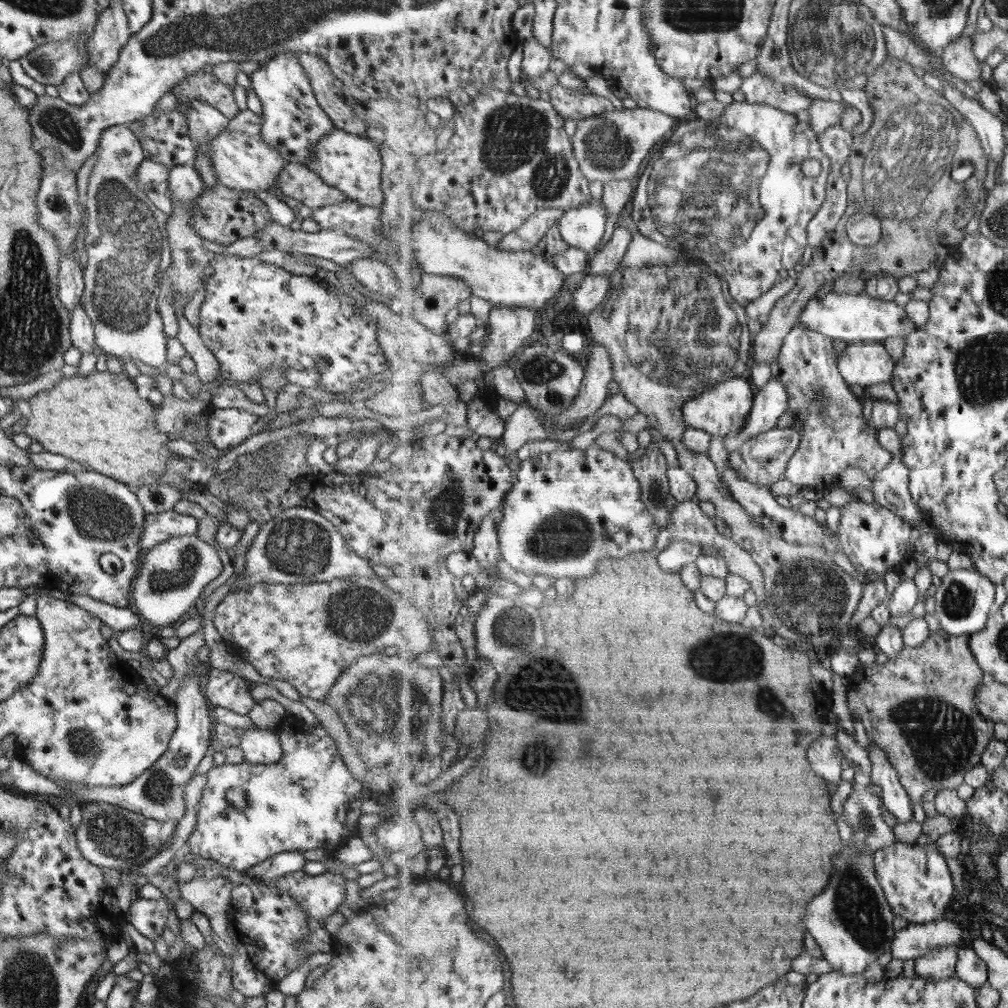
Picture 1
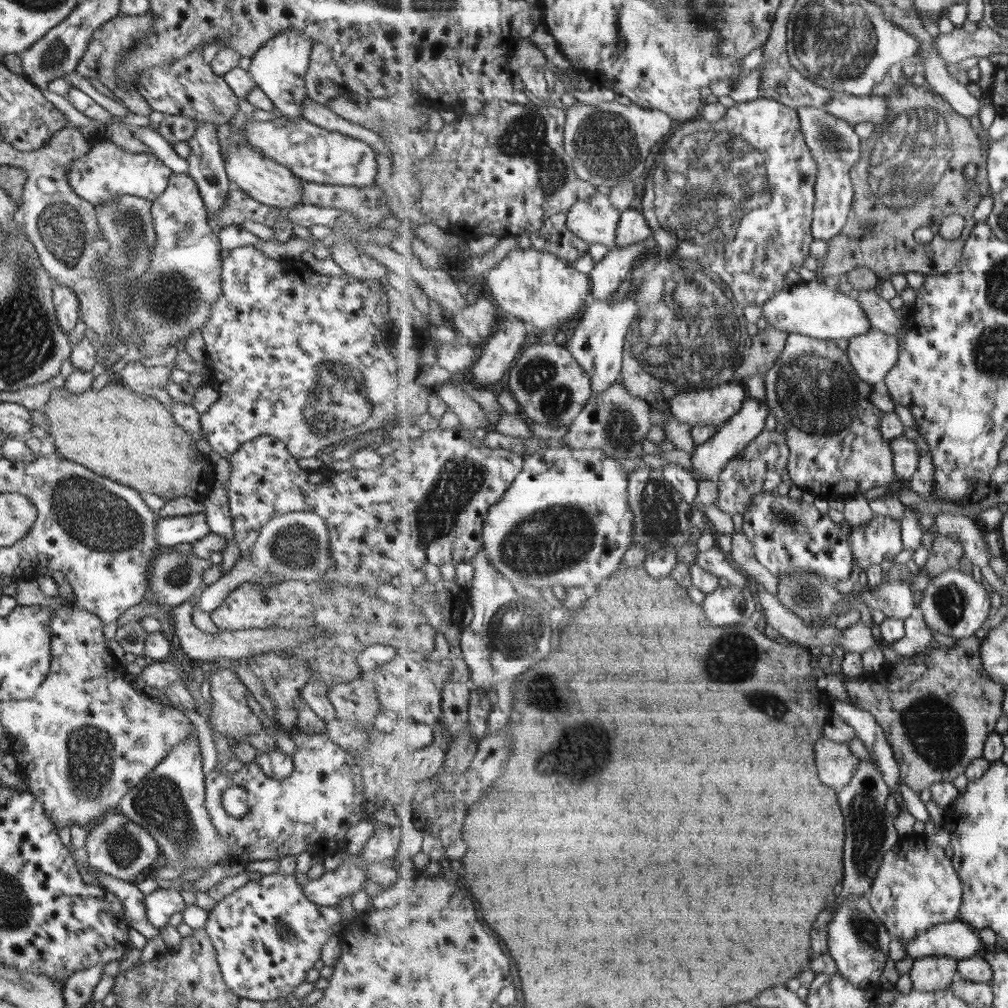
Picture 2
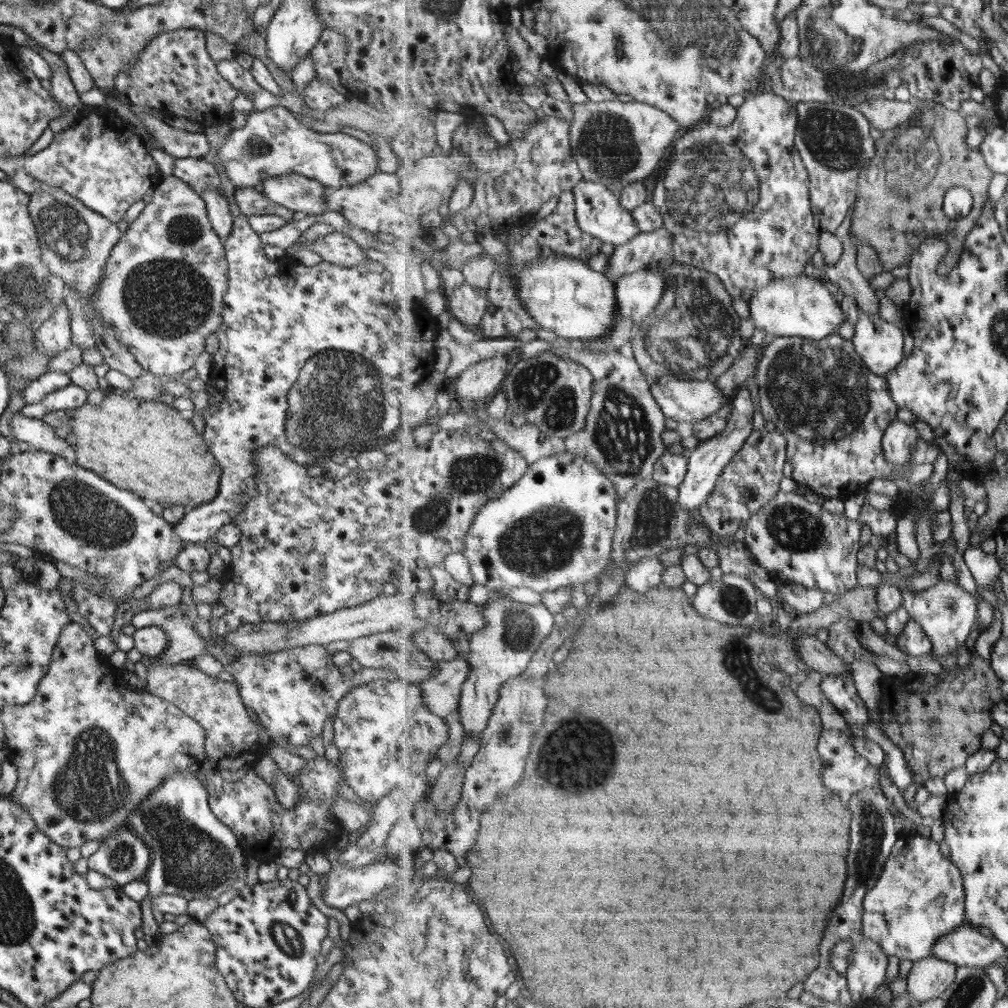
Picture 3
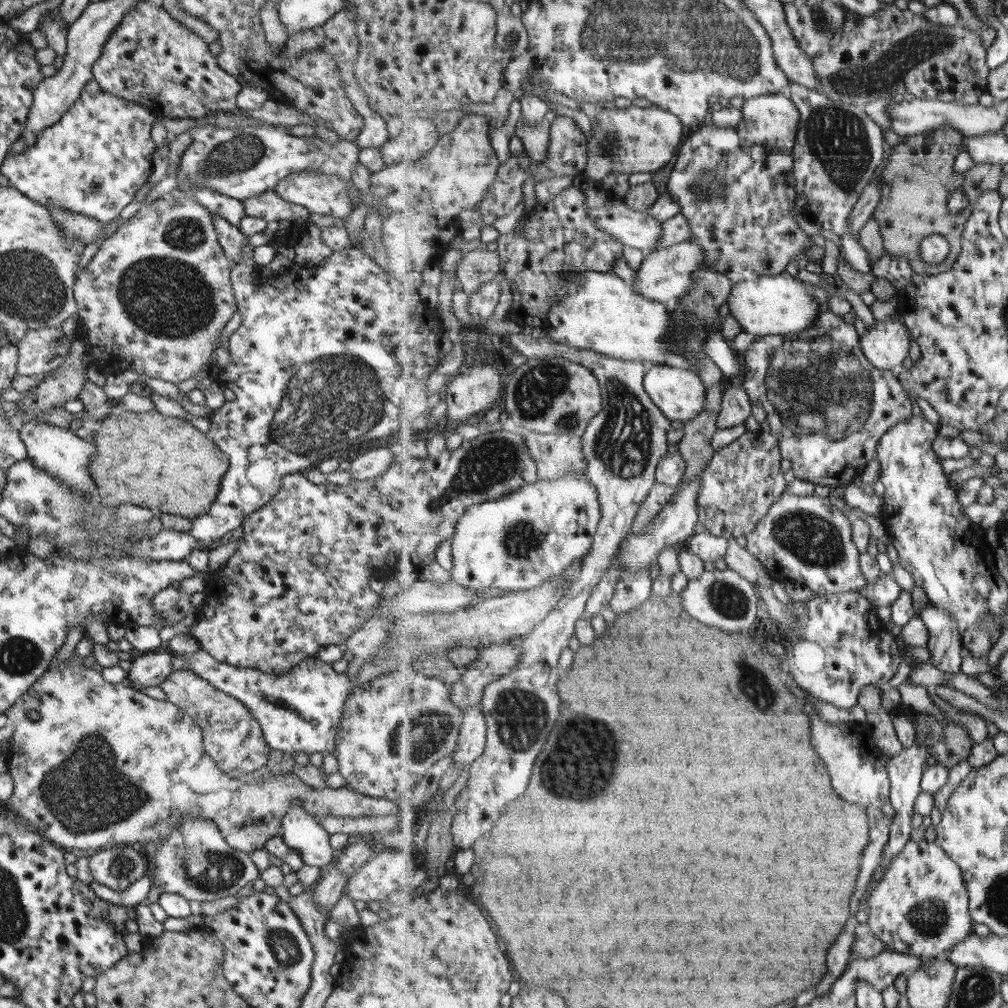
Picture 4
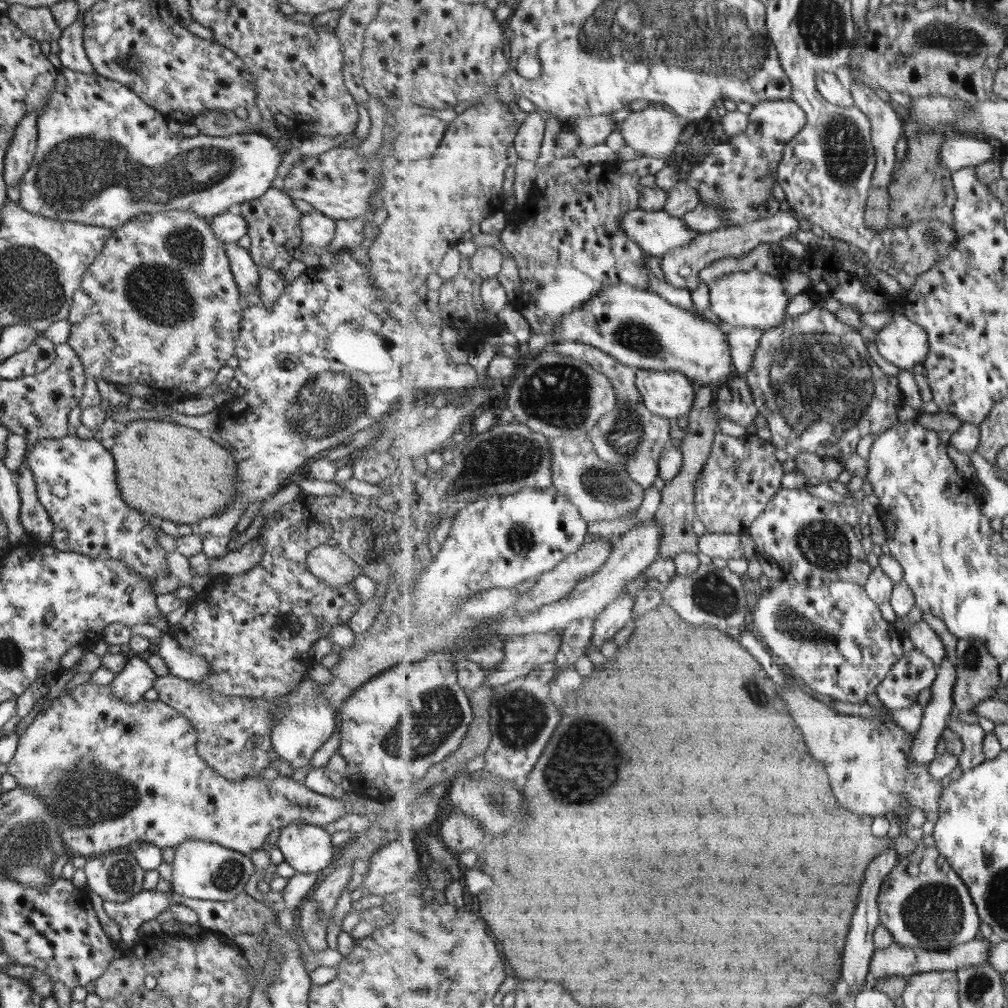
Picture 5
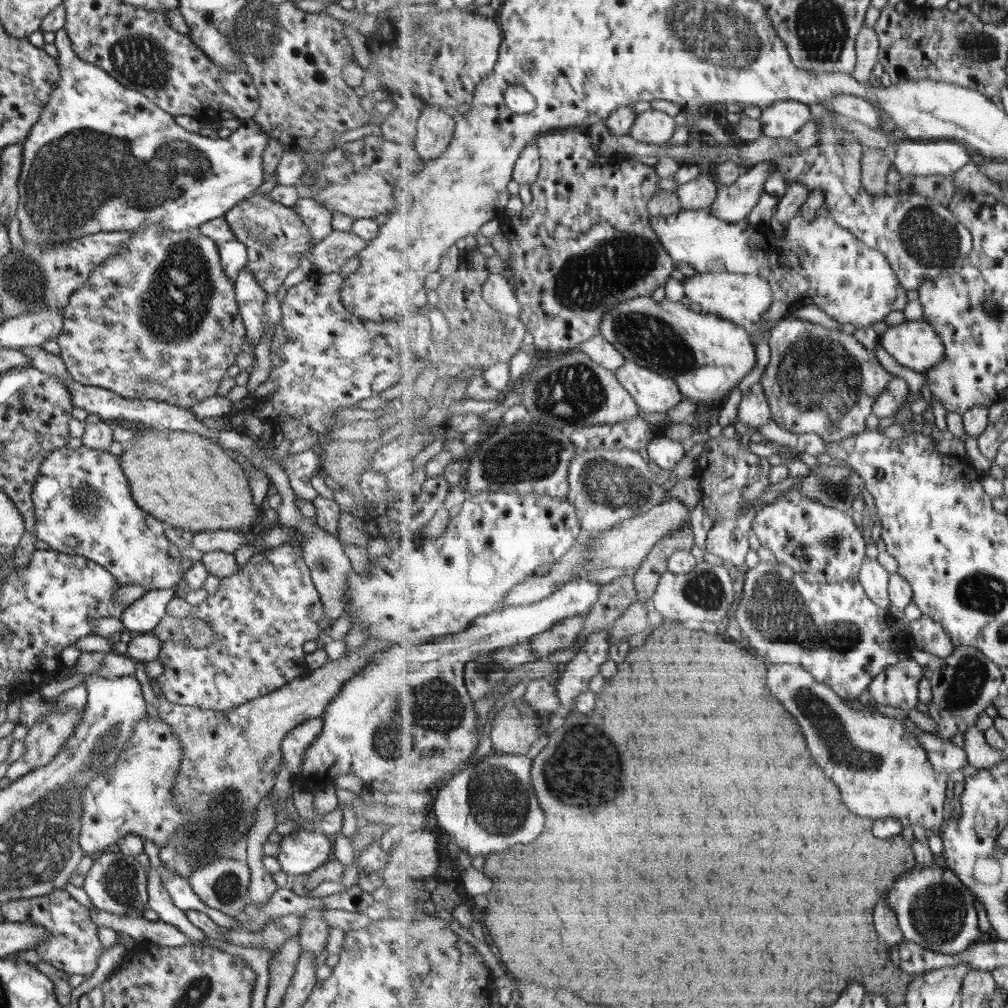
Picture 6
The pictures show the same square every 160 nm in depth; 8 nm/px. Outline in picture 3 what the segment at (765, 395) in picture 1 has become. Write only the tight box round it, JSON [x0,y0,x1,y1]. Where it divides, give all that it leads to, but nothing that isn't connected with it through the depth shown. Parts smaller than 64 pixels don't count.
[678,381,755,512]

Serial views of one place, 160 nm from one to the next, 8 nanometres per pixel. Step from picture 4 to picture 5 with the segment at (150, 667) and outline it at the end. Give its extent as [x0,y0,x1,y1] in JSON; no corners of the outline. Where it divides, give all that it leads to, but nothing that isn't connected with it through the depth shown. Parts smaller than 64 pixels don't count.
[111,657,157,702]

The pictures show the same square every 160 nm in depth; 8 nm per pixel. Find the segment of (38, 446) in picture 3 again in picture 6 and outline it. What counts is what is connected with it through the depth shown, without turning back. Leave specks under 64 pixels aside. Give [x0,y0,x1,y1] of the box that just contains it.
[30,445,181,592]

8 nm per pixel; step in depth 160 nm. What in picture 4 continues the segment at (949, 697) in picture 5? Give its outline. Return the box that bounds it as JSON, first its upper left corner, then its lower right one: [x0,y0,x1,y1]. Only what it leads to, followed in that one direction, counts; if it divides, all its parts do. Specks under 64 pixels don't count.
[856,603,966,930]

